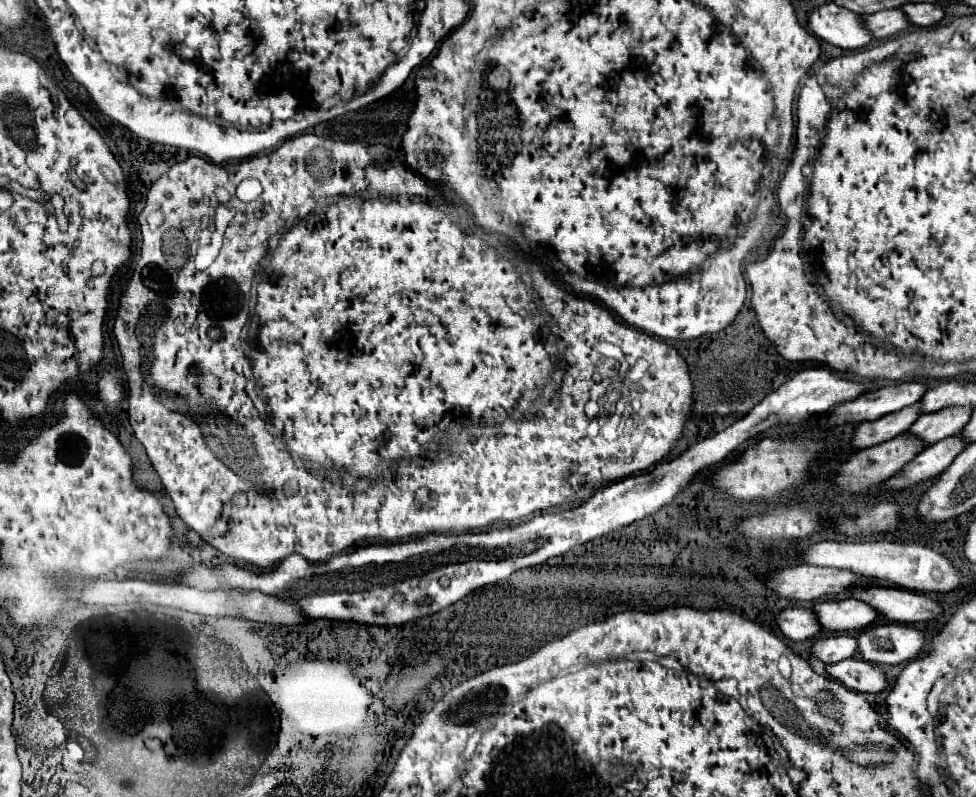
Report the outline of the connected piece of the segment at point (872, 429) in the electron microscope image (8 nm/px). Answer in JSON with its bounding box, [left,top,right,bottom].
[853,401,921,449]

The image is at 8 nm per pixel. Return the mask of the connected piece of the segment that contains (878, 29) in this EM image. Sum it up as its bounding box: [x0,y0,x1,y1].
[863,9,909,39]

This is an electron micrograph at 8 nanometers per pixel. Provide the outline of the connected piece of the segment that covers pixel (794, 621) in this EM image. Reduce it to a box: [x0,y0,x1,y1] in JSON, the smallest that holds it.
[777,609,823,641]

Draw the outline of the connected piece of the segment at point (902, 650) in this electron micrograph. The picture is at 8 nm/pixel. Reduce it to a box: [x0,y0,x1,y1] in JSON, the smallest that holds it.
[857,623,925,665]

